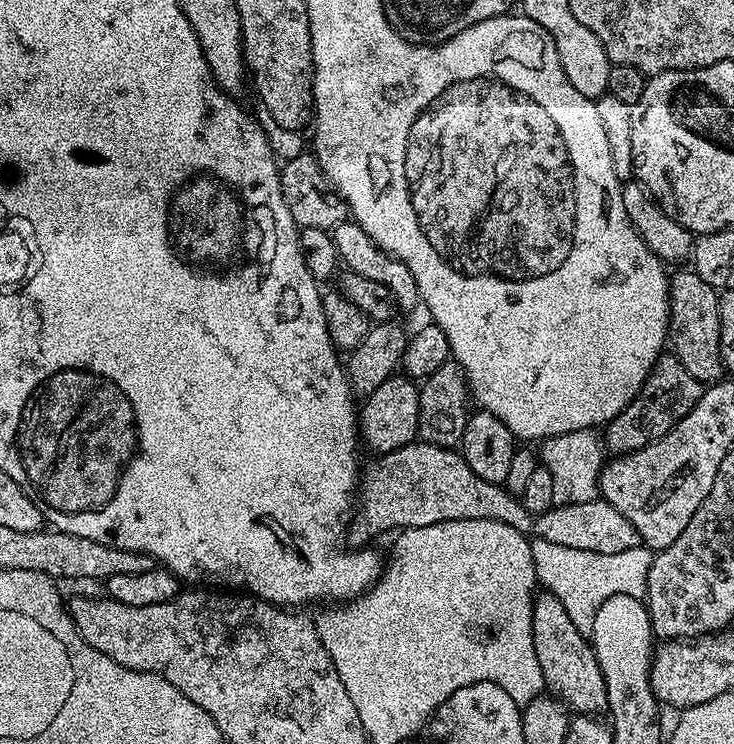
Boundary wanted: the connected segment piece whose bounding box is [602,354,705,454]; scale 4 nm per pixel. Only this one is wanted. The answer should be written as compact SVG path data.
M674 354L661 355L656 365L650 370L640 393L629 402L616 417L603 429L603 447L612 454L632 452L636 448L645 448L658 438L662 438L677 424L698 402L704 393L705 385L700 383L686 366Z

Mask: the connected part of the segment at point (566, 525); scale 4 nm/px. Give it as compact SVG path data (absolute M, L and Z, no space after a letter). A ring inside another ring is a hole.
M413 442L396 448L393 452L385 452L379 457L377 464L367 465L366 471L363 473L362 479L358 484L358 503L354 508L354 515L348 526L347 539L356 546L368 546L373 543L375 536L380 536L383 532L395 533L397 530L405 528L417 528L418 526L434 526L434 522L454 522L455 520L469 520L470 518L486 518L487 520L497 520L498 522L506 522L506 526L514 526L514 530L525 534L531 533L535 539L545 540L546 542L558 542L560 546L570 546L576 550L590 550L598 554L622 554L622 550L634 550L641 547L640 535L638 530L634 530L630 518L624 517L619 510L614 510L614 506L610 506L610 502L606 502L602 498L597 498L590 502L580 502L578 505L562 505L560 507L553 506L547 512L539 513L534 519L533 513L526 510L526 506L519 497L512 496L504 488L503 484L495 484L494 482L486 482L486 478L478 478L478 474L474 474L474 470L470 470L470 466L464 461L463 455L459 451L451 448L443 448L442 446L434 446L433 444L425 444L423 442Z

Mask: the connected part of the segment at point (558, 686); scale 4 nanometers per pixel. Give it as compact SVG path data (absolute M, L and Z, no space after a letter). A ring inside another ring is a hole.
M537 591L533 599L532 633L534 654L538 654L538 666L542 666L547 691L573 713L603 713L608 706L606 684L604 675L600 673L591 639L580 632L578 626L574 626L574 622L570 622L566 606L562 606L562 602L558 602L558 598L552 592Z

